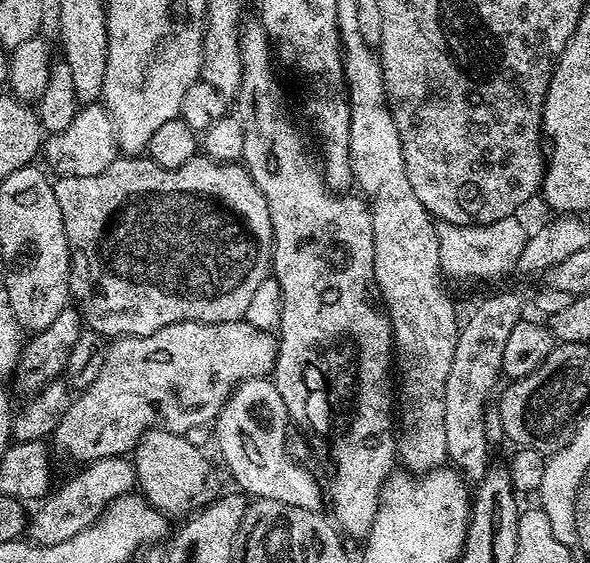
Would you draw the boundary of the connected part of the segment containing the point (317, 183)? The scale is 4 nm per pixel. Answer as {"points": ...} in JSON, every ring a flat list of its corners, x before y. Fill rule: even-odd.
{"points":[[259,21,245,22,240,29,240,56,242,57,242,85,234,96,234,114,242,121,242,145,244,154,242,156,243,166,248,168,250,177,268,202,270,219,272,221,272,269,271,274,278,281,282,289,282,317,278,326,278,350,276,353,276,367,320,367,324,371,324,379,328,379,328,391,332,391,332,403,336,403,336,475,328,479,326,491,332,494,331,518,337,528,345,536,353,535,359,541,367,540,368,531,374,525,374,517,380,508,380,490,389,475,393,474,398,463,398,435,394,430,394,348,392,345,392,322,388,319,388,313,384,309,380,297,380,290,376,288,374,277,374,221,372,220,372,208,368,206,363,198,355,199,352,193,337,193,329,187,324,180,324,172,321,164,308,152,288,107,284,104,284,91,272,72,274,68,274,52,268,41,268,34]]}

